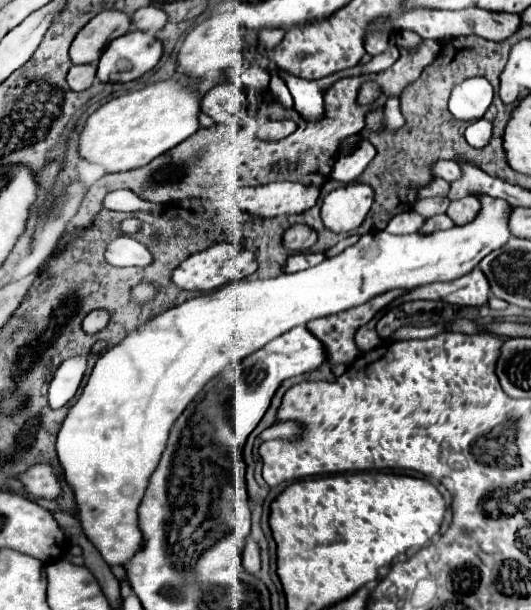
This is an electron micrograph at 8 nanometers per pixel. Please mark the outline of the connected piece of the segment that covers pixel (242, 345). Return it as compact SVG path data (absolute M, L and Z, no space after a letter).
M482 193L474 195L480 199L482 209L478 217L466 225L454 225L446 231L426 235L392 235L388 231L378 231L374 235L366 233L340 255L304 269L302 273L262 281L232 281L218 291L198 295L170 311L166 309L100 355L80 399L68 409L68 415L62 421L56 449L64 479L74 491L82 529L110 567L126 565L126 561L130 561L130 557L134 557L140 549L142 533L138 529L138 505L144 497L150 475L158 467L174 421L182 415L196 393L230 363L242 361L296 325L306 325L312 319L352 309L390 289L414 289L436 281L454 281L456 277L470 273L470 269L474 269L488 253L496 251L498 245L506 245L512 237L508 229L512 205L504 199L494 199Z

